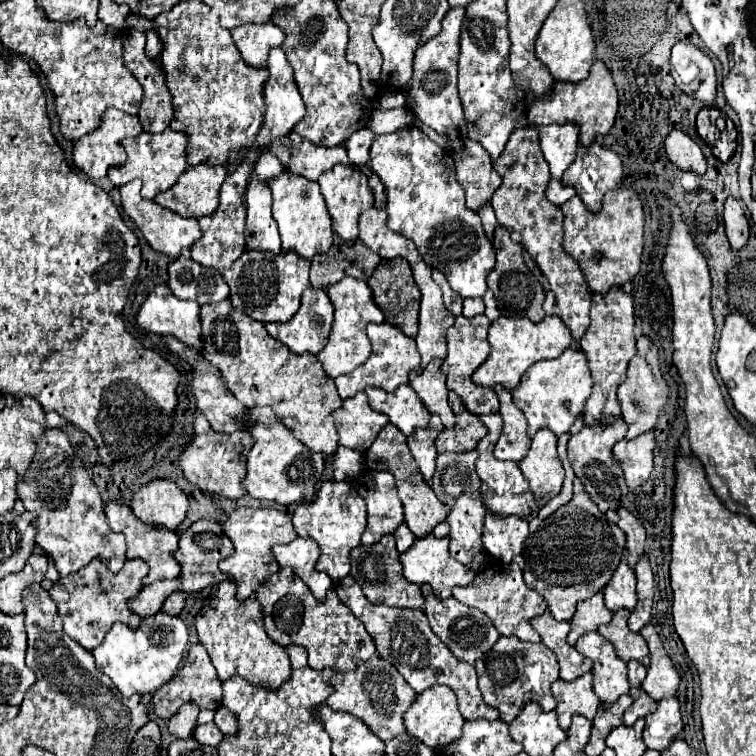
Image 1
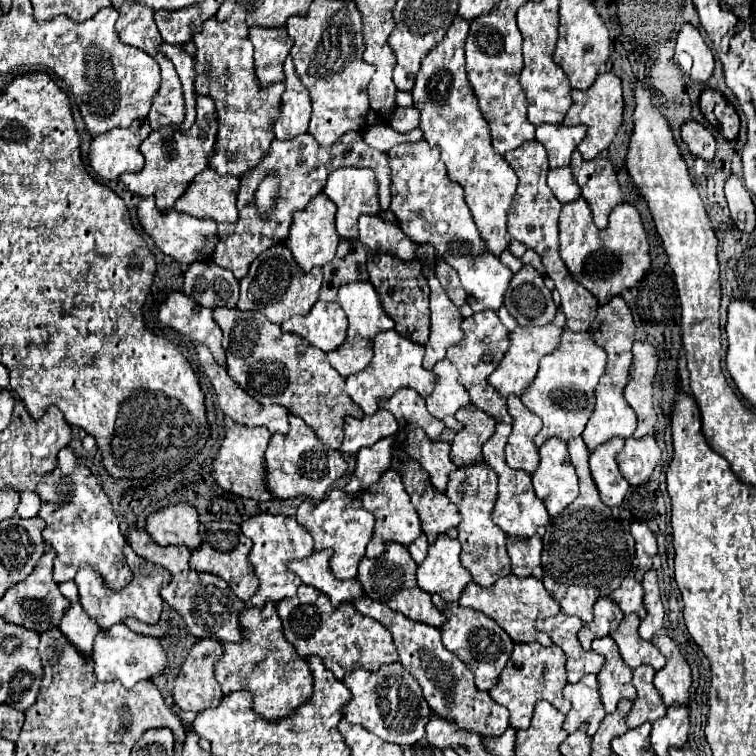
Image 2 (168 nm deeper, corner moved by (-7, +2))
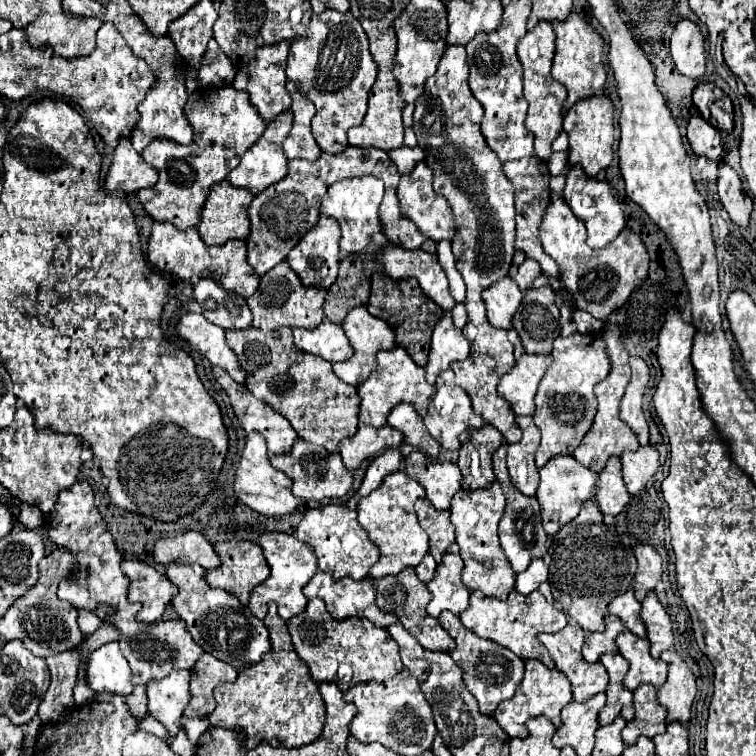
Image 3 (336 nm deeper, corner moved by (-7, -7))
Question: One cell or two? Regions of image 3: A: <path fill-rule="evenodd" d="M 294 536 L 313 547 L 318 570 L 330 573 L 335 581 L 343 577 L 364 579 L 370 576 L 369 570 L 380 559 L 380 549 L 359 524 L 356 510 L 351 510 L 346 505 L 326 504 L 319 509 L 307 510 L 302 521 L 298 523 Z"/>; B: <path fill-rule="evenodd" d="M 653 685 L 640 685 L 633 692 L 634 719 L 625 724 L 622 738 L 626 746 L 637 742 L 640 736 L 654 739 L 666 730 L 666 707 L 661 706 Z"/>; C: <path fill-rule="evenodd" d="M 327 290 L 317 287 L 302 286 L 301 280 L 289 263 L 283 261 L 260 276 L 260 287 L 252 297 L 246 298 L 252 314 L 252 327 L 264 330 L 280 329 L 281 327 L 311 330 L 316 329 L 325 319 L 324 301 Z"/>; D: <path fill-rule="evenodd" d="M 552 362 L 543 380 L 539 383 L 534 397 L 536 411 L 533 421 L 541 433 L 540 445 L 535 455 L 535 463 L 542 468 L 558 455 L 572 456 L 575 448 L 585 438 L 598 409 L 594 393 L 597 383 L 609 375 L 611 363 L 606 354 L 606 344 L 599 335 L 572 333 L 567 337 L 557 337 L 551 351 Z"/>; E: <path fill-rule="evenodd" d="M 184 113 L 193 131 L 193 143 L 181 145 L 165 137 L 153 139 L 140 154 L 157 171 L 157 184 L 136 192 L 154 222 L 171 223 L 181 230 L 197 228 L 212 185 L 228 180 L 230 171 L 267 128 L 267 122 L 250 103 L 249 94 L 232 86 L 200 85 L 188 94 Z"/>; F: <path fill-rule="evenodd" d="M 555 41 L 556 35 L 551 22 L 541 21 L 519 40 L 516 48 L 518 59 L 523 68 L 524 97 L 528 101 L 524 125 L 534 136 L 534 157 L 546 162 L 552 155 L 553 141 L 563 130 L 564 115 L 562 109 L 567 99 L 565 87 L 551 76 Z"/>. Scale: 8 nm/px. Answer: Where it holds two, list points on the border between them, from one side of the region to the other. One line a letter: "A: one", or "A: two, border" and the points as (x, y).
A: one
B: one
C: one
D: one
E: one
F: one

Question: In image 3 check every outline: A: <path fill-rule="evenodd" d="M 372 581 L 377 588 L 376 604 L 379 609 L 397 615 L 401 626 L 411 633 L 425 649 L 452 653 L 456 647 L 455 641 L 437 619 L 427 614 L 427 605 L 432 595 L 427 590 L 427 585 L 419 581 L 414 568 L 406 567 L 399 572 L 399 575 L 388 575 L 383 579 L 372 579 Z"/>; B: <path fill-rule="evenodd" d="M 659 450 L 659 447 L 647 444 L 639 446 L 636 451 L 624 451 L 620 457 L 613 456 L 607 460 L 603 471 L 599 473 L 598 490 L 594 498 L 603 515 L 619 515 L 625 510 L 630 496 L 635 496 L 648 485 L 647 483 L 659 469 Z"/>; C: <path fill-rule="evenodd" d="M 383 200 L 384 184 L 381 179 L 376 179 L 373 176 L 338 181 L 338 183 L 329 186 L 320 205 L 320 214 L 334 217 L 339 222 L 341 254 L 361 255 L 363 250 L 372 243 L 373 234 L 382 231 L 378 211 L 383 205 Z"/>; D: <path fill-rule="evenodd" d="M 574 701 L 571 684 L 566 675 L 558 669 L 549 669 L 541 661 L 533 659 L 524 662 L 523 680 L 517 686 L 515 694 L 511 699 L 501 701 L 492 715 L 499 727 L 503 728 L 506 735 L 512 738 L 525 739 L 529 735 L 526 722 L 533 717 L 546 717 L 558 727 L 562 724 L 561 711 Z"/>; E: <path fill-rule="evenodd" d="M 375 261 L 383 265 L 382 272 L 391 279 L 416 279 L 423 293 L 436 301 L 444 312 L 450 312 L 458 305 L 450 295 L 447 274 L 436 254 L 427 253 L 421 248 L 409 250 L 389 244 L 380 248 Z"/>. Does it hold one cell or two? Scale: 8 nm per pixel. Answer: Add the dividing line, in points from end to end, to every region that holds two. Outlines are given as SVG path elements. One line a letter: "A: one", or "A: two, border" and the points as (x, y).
A: one
B: two, border (620, 457), (623, 484), (630, 495)
C: one
D: one
E: one

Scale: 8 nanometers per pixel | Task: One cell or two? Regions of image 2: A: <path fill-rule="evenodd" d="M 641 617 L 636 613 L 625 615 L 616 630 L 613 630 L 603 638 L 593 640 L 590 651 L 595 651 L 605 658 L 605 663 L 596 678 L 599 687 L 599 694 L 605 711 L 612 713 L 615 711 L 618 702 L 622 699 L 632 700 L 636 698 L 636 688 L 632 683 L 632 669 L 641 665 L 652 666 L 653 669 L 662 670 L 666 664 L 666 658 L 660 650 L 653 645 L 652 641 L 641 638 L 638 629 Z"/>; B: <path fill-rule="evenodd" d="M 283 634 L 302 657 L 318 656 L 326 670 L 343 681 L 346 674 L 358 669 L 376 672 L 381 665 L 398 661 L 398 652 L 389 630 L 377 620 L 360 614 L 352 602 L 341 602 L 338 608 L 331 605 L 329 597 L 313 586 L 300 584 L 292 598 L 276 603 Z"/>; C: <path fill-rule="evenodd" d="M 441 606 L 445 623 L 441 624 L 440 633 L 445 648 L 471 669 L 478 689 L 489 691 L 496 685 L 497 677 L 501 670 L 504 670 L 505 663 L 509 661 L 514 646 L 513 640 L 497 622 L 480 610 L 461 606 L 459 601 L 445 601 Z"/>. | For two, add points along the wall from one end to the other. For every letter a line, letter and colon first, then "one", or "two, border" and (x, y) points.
A: two, border (609, 635), (618, 649), (622, 660), (632, 668)
B: one
C: one

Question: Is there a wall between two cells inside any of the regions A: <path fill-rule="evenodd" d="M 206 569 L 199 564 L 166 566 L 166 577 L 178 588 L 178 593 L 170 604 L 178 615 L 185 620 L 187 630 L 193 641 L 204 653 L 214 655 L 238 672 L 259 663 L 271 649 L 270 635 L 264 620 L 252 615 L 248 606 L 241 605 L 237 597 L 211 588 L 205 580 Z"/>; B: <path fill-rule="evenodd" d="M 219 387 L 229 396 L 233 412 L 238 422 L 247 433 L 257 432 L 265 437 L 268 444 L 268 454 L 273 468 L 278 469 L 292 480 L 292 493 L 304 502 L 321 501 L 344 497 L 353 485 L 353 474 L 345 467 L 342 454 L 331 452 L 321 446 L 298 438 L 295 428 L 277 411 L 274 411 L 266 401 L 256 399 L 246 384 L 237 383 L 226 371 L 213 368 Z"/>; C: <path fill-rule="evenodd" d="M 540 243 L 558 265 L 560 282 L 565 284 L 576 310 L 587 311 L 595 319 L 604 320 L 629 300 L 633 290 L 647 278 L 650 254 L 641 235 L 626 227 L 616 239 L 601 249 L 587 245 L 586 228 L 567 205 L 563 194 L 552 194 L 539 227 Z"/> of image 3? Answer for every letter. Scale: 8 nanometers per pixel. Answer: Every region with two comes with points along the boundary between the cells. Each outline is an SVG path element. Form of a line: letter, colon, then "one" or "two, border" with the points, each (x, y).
A: one
B: two, border (298, 438), (292, 444), (289, 452), (270, 456)
C: one

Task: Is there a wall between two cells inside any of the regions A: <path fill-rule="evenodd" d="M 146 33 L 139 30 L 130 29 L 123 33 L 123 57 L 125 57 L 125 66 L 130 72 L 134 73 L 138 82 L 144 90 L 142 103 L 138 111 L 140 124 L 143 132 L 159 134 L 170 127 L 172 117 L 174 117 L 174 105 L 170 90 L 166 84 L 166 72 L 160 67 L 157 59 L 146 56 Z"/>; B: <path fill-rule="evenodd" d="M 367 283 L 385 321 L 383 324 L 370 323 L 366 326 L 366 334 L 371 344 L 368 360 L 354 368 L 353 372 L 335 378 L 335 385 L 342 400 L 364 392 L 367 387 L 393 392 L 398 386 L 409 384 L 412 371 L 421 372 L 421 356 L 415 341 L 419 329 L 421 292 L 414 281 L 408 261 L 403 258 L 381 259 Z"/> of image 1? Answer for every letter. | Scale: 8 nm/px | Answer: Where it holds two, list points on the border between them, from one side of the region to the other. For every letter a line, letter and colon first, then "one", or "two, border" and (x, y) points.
A: one
B: two, border (385, 321), (400, 330), (414, 339)

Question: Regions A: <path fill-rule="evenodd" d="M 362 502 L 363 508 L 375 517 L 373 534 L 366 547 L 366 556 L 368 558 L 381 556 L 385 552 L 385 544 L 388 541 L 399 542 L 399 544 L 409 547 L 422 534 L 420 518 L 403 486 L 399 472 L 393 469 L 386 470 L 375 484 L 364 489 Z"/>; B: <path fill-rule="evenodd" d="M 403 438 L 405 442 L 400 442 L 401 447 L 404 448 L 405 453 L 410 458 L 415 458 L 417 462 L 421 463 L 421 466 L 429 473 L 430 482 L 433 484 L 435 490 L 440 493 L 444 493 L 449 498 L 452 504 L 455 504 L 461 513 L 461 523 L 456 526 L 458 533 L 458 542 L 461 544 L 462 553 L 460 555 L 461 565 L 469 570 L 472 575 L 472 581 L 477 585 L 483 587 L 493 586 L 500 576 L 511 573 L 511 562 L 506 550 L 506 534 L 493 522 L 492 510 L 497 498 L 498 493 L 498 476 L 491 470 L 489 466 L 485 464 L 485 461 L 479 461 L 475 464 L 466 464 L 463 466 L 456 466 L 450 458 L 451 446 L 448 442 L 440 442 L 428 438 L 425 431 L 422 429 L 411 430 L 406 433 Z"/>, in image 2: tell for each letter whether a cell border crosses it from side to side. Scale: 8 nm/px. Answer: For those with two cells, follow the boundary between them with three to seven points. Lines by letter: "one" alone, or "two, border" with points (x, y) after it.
A: one
B: two, border (457, 466), (448, 475), (444, 493)

